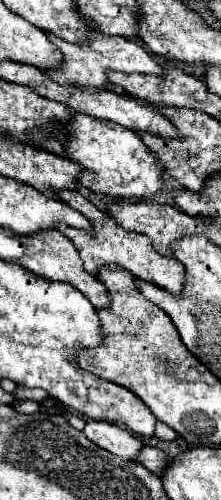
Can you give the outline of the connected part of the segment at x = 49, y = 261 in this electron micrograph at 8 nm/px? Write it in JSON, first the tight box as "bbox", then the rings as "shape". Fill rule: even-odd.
{"bbox":[18,229,108,307],"shape":[[[44,229],[42,233],[36,233],[32,237],[24,237],[24,255],[18,259],[18,263],[44,277],[44,279],[50,279],[50,281],[66,281],[70,283],[72,287],[76,287],[94,307],[106,307],[108,303],[108,293],[104,289],[104,285],[90,273],[86,273],[84,265],[82,265],[82,259],[78,257],[78,251],[76,247],[72,245],[72,241],[68,241],[68,237],[64,237],[60,231],[56,229]]]}

